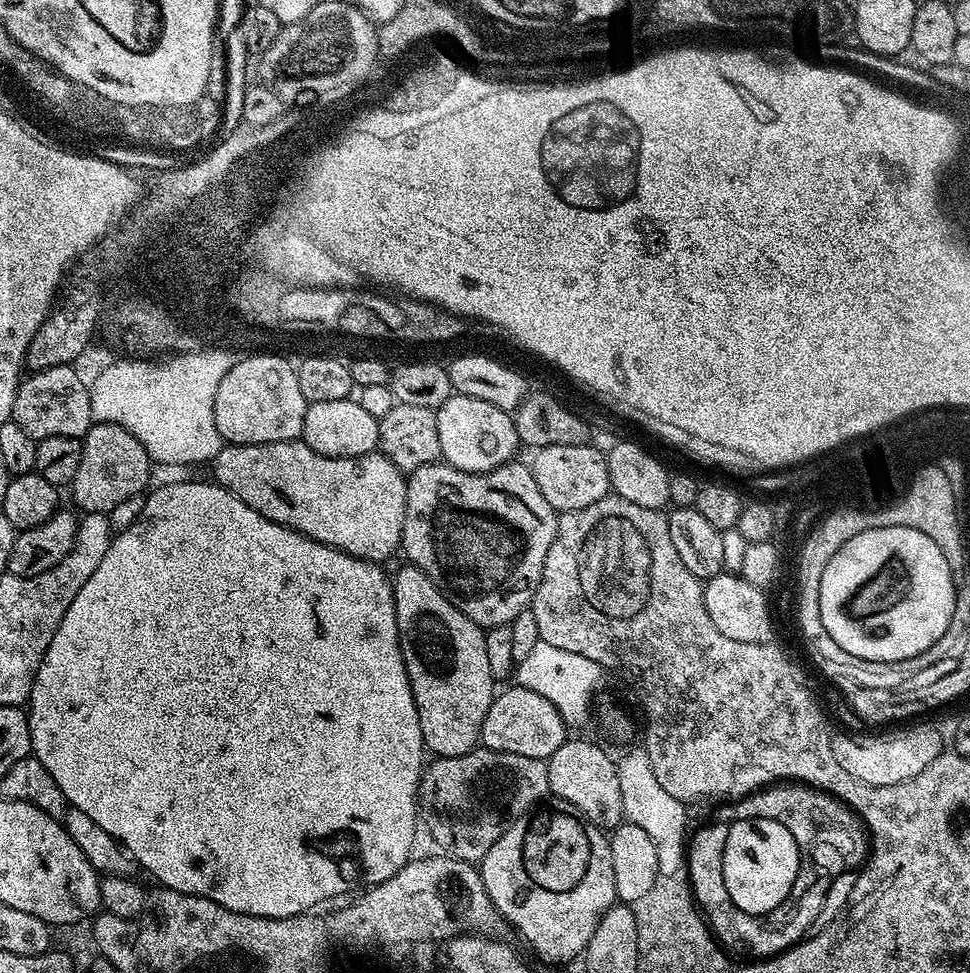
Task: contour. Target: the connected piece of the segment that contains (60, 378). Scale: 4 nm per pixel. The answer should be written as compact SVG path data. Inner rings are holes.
M72 364L54 366L52 369L33 371L21 379L16 390L12 418L30 438L37 442L55 436L74 436L82 438L92 429L94 423L90 410L88 384Z

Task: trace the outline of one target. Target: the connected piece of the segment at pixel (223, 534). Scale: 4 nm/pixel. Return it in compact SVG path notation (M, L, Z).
M180 480L177 484L164 484L156 489L153 487L144 496L142 514L138 514L136 521L126 531L116 532L113 535L110 550L106 550L106 558L102 558L98 570L94 570L94 575L86 581L86 586L78 590L74 602L70 602L70 610L62 614L62 622L58 622L58 630L54 630L54 638L50 638L50 646L38 666L38 674L32 683L32 695L29 696L26 705L32 743L31 755L35 756L38 762L42 762L46 770L50 770L50 778L58 782L65 801L71 807L85 812L95 824L102 826L102 830L106 830L106 834L120 841L127 855L139 867L141 864L157 880L155 882L157 885L173 888L187 896L205 896L207 900L218 902L218 906L226 910L234 910L238 914L247 916L261 916L267 920L303 916L319 909L316 908L319 904L324 904L327 900L332 900L344 892L343 886L340 885L339 866L328 856L322 857L321 860L312 860L312 848L308 845L308 840L320 840L323 836L336 836L339 832L349 832L360 847L360 864L364 867L365 878L369 880L367 883L372 886L388 880L391 876L396 876L398 870L402 870L402 866L414 856L412 843L416 840L420 774L426 764L426 759L424 760L426 749L422 738L422 726L418 722L414 694L410 690L410 682L400 649L392 581L389 573L386 574L380 569L383 567L379 563L360 560L342 550L311 540L309 536L303 536L302 533L290 530L278 522L270 522L270 518L258 514L258 510L250 510L246 502L242 502L234 494L221 488L219 484L207 483L199 484L196 480Z

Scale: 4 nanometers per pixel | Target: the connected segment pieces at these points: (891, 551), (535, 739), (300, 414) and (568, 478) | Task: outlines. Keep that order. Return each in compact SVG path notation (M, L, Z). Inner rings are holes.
M871 528L846 542L822 574L820 617L835 647L870 662L898 662L927 650L946 634L954 614L953 572L922 530Z
M511 686L504 693L493 699L490 710L486 710L486 722L482 722L480 744L495 752L506 754L522 754L526 758L538 758L547 761L558 746L566 738L566 725L562 714L550 702L550 698L542 698L542 694L534 694L534 690Z
M253 354L237 359L222 382L218 382L218 394L214 398L214 426L218 426L221 441L229 444L269 444L303 437L309 403L302 398L295 367L276 355L280 354Z
M589 442L582 446L542 446L531 453L530 467L538 490L556 513L582 510L592 503L606 498L612 492L610 470L605 449L595 448Z

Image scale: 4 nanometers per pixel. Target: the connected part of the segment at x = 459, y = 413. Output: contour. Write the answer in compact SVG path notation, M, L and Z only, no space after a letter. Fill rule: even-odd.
M454 394L440 408L435 409L438 422L438 442L443 463L454 466L458 470L467 472L489 472L498 466L509 463L521 447L520 439L516 433L516 421L509 413L490 402L482 402L482 398L470 398Z

